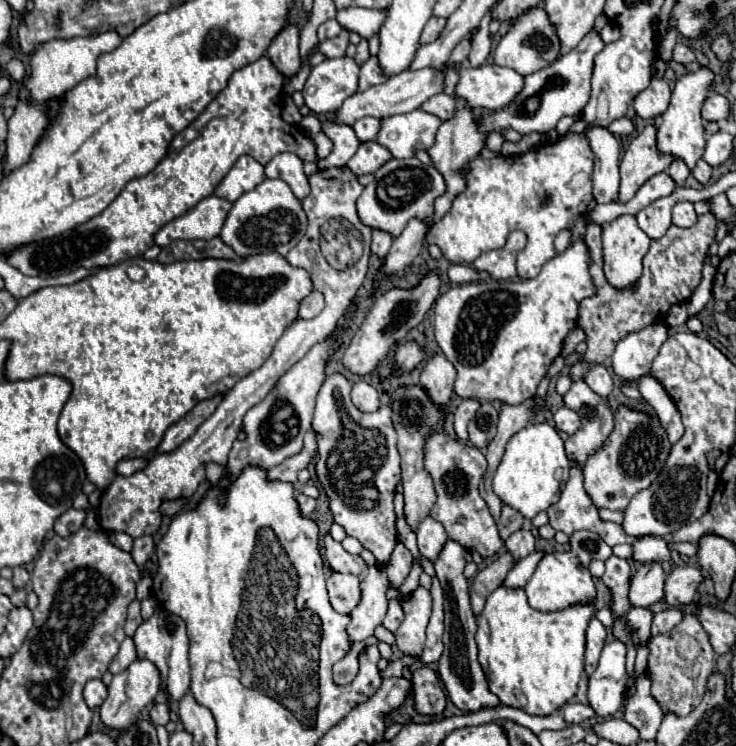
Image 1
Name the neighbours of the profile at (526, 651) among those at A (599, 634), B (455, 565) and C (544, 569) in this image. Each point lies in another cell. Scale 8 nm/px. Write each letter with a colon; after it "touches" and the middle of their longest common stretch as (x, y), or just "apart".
A: touches (584, 646)
B: touches (481, 664)
C: touches (551, 611)

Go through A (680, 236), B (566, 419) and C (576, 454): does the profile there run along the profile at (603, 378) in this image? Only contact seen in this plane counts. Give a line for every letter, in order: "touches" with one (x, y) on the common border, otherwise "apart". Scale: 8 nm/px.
A: touches (593, 366)
B: apart
C: touches (593, 390)

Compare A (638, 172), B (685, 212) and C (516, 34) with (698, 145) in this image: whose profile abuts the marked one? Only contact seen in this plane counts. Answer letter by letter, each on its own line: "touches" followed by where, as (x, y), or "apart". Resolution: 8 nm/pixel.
A: touches (656, 145)
B: apart
C: apart

